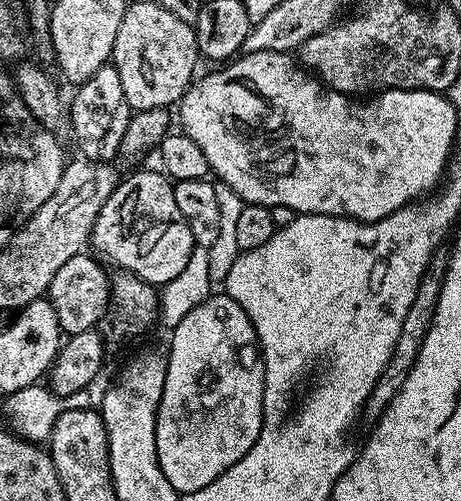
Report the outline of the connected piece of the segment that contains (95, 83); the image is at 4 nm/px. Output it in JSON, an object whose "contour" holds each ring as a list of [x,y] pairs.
{"contour":[[[108,62],[84,84],[78,85],[74,92],[75,97],[70,97],[69,107],[75,144],[83,151],[80,152],[82,159],[106,161],[111,158],[107,156],[119,152],[125,126],[129,126],[133,115],[129,102],[125,102],[125,90],[121,90],[121,74],[117,74],[114,63]]]}

